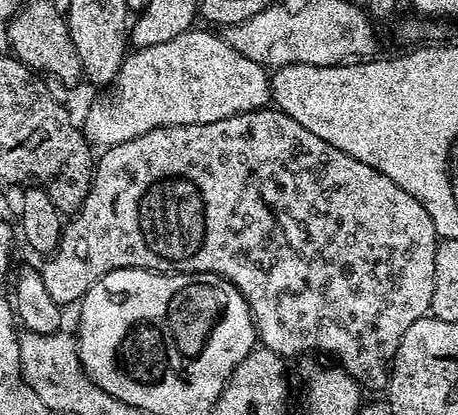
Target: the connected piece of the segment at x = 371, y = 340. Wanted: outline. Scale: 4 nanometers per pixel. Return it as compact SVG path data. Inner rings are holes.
M274 107L256 109L254 113L238 113L229 119L217 119L217 123L174 125L145 131L145 135L137 135L137 139L104 148L100 153L103 154L100 157L98 154L93 165L91 189L79 210L64 224L59 248L41 265L45 287L49 287L49 295L53 295L60 307L67 307L70 301L78 302L89 291L89 287L97 283L97 279L114 269L148 269L154 273L216 273L233 282L237 291L241 291L249 303L262 348L284 359L295 357L298 353L332 353L339 360L336 362L341 368L354 377L360 386L368 390L386 390L399 340L417 319L430 314L435 290L433 259L437 234L429 211L425 211L425 207L421 207L421 203L417 203L409 191L397 187L397 183L381 175L381 171L325 143L325 139L317 139L317 135L313 135L313 131L305 131L297 119Z

